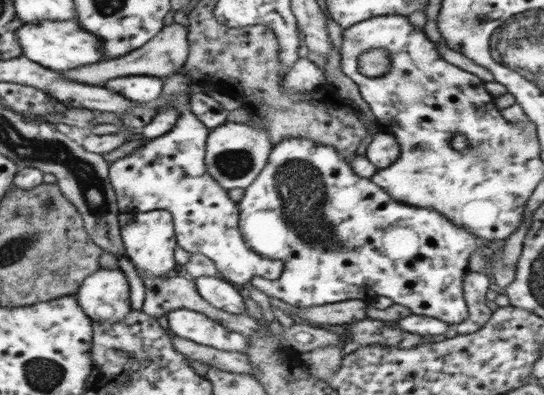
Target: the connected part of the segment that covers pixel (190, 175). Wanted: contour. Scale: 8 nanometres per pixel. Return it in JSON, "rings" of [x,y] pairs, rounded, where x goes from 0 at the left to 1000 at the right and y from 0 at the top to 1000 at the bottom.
{"rings":[[[331,175],[313,192],[300,195],[300,225],[303,243],[311,248],[305,273],[322,273],[329,284],[327,304],[313,334],[294,342],[287,352],[268,357],[243,390],[233,390],[224,403],[200,413],[200,456],[213,491],[219,539],[250,542],[272,539],[283,532],[305,532],[316,539],[325,623],[342,638],[373,643],[386,653],[397,671],[412,709],[426,719],[449,719],[463,701],[482,699],[502,711],[520,686],[520,663],[482,653],[449,615],[449,603],[439,577],[439,529],[419,496],[415,484],[390,446],[382,443],[377,415],[377,365],[384,324],[368,309],[366,299],[351,281],[347,223],[353,197],[338,177]]]}

